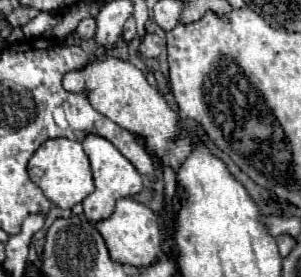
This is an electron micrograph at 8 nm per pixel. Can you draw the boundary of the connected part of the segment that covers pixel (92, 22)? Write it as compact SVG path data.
M84 18L80 24L78 24L78 28L76 28L76 34L80 36L80 38L94 38L94 34L96 34L96 18Z

